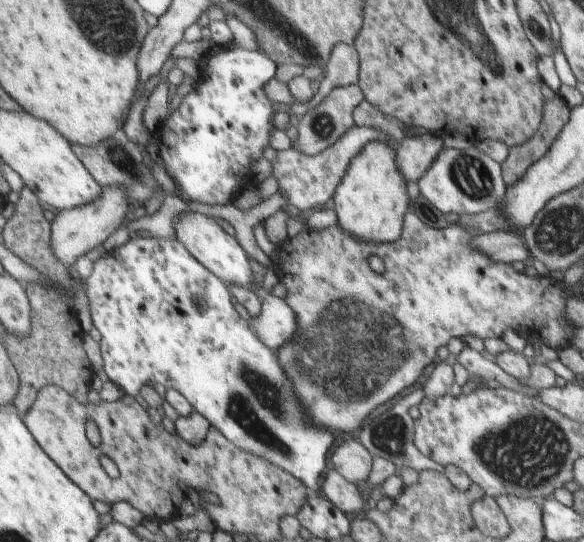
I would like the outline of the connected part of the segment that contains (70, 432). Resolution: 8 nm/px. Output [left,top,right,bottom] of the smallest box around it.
[22,385,173,520]

